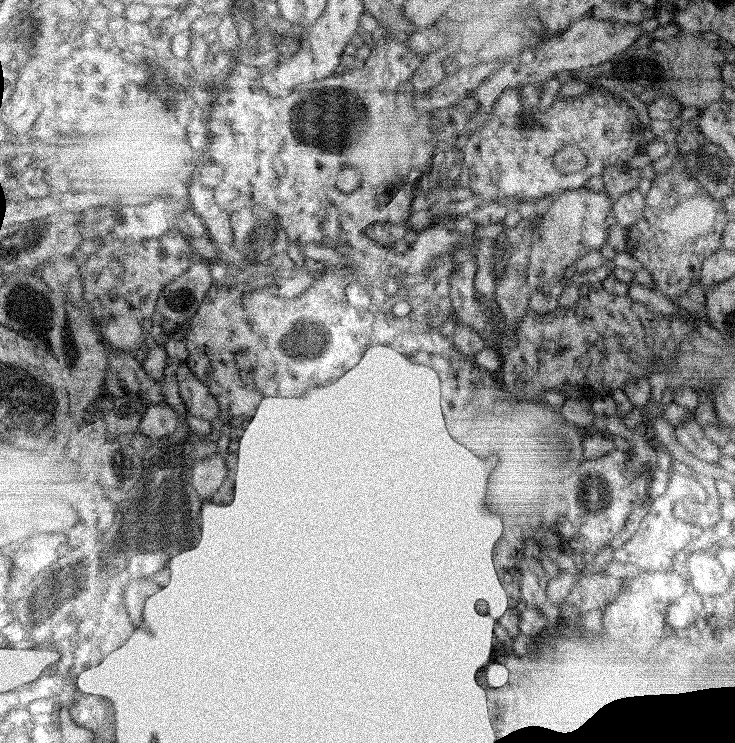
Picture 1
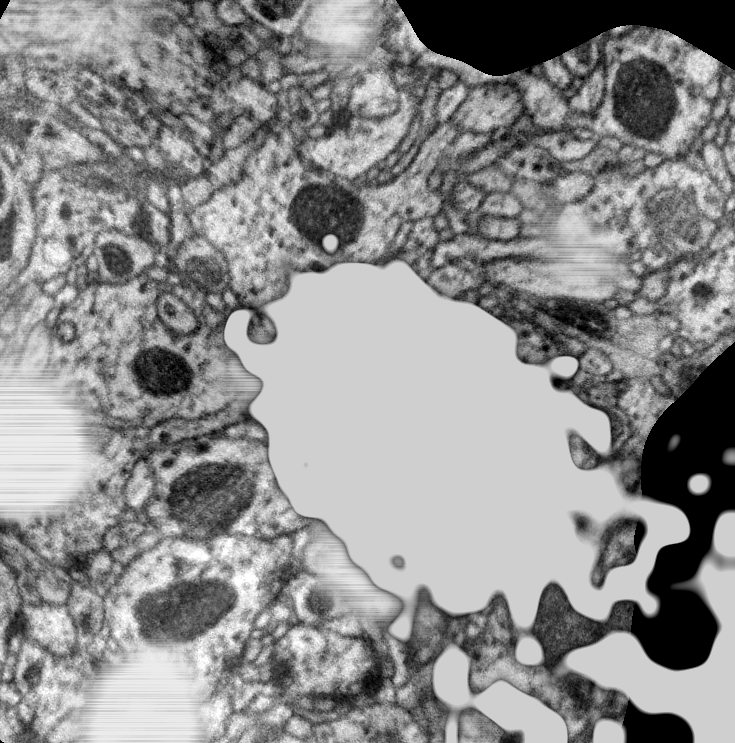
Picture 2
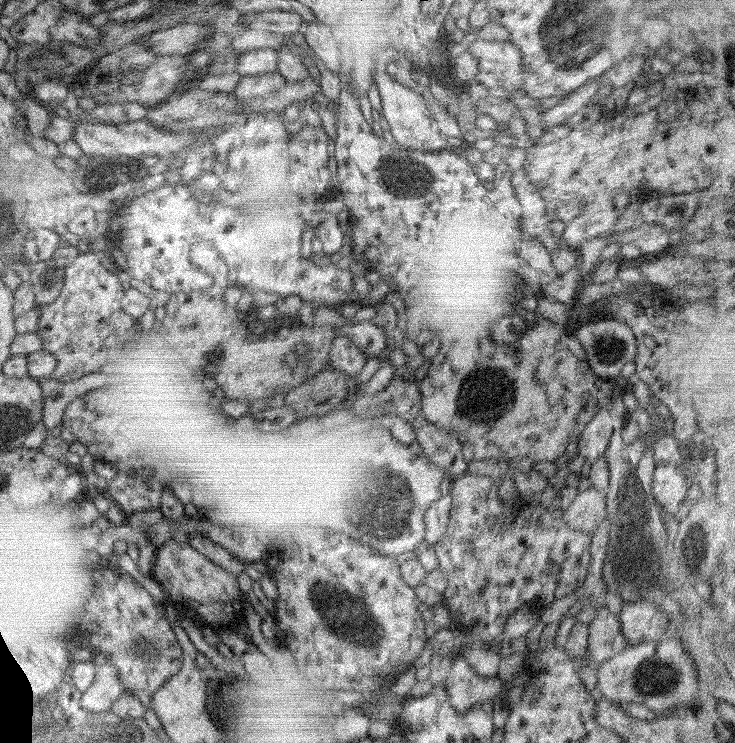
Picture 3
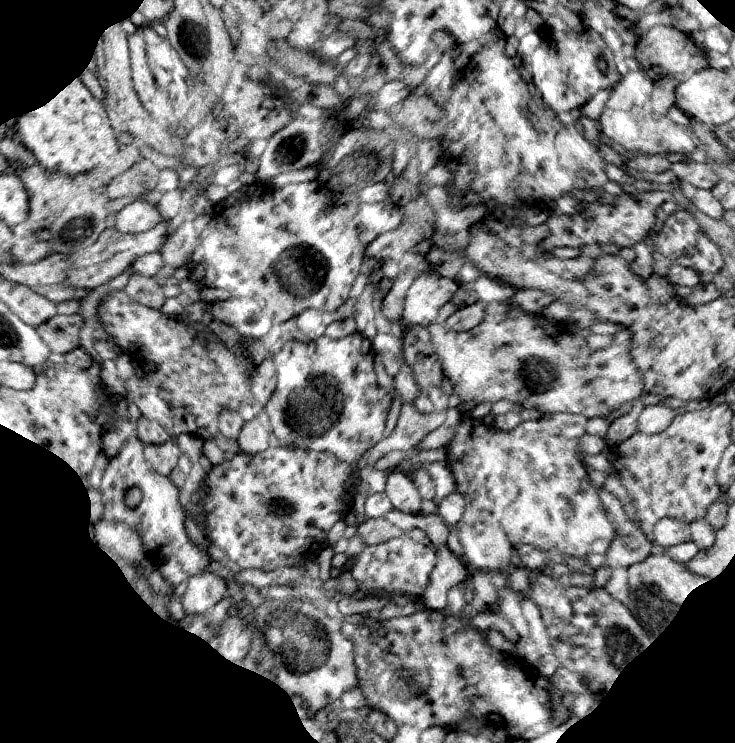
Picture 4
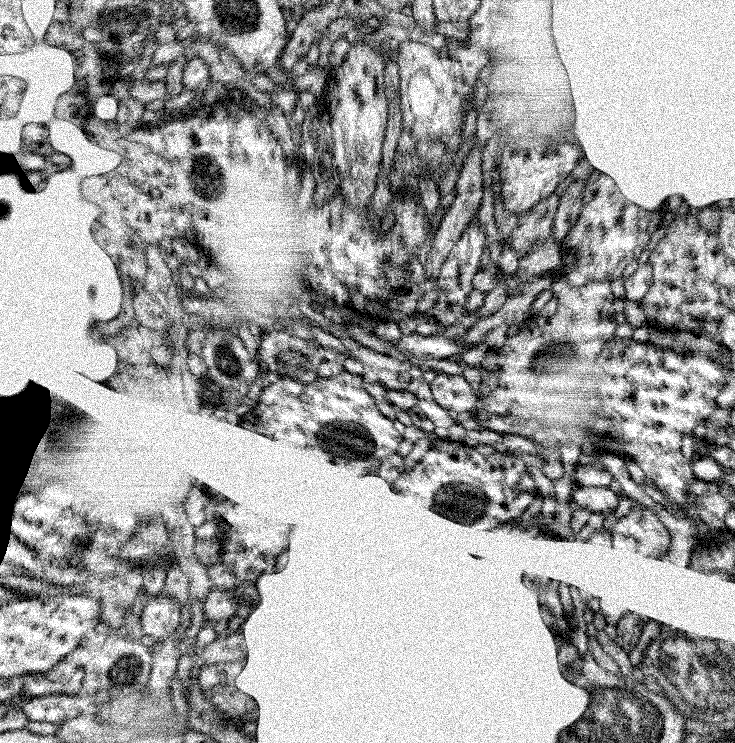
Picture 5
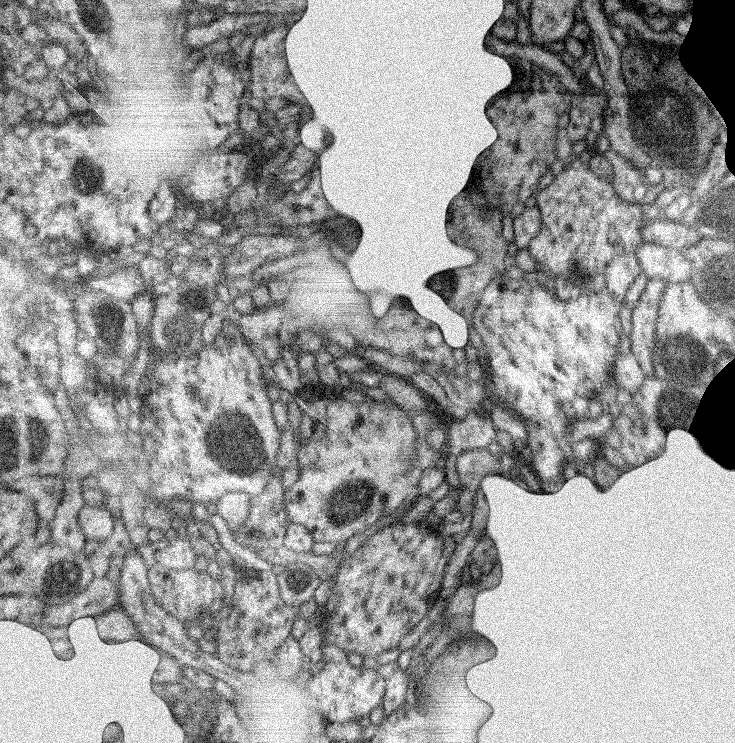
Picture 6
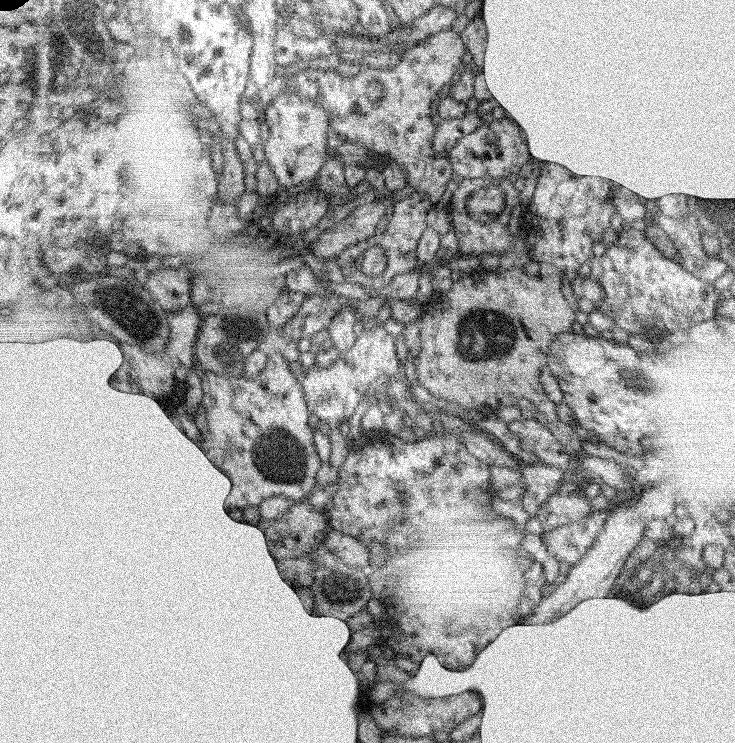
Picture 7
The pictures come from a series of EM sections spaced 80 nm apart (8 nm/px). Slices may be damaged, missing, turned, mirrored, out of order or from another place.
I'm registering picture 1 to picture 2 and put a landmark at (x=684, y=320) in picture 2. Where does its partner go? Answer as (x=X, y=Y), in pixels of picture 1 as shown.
(x=718, y=22)

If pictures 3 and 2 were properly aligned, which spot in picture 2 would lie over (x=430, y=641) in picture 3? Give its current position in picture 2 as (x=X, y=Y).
(x=102, y=599)

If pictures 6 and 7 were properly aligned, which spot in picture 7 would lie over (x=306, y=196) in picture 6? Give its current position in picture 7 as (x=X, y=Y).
(x=384, y=243)

